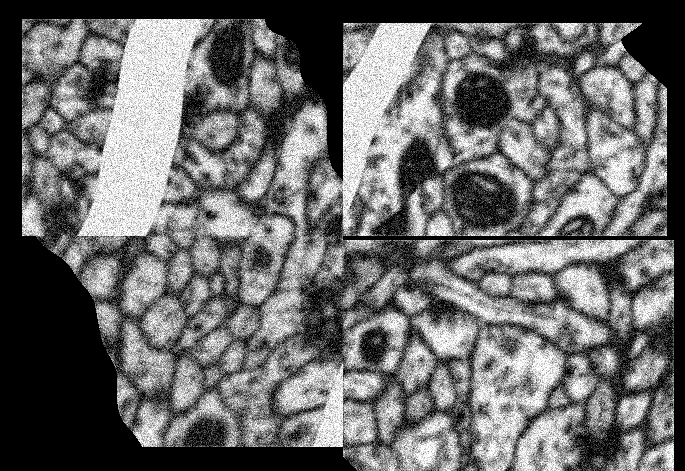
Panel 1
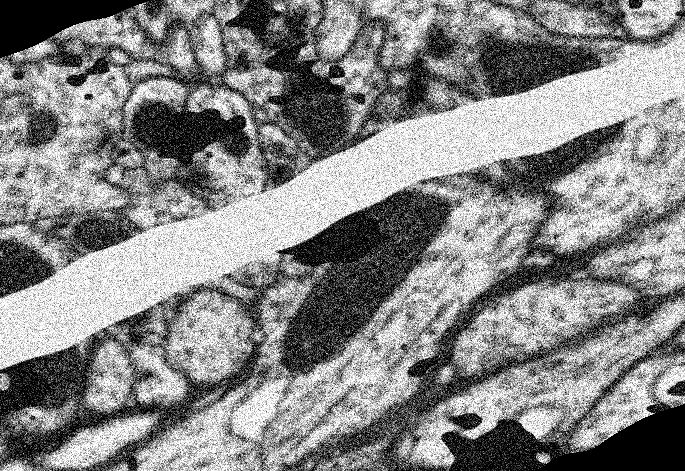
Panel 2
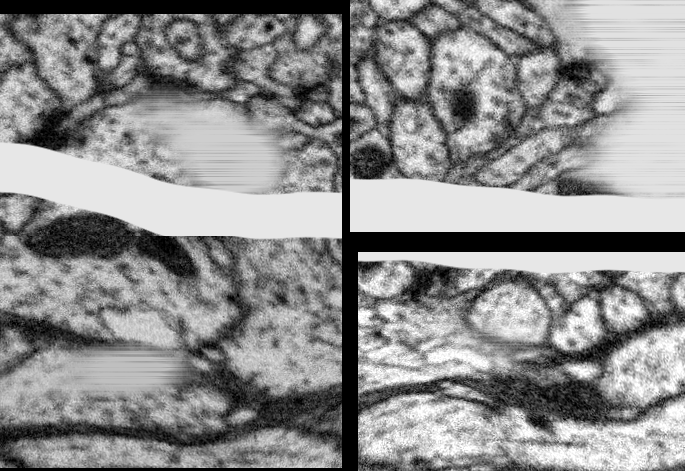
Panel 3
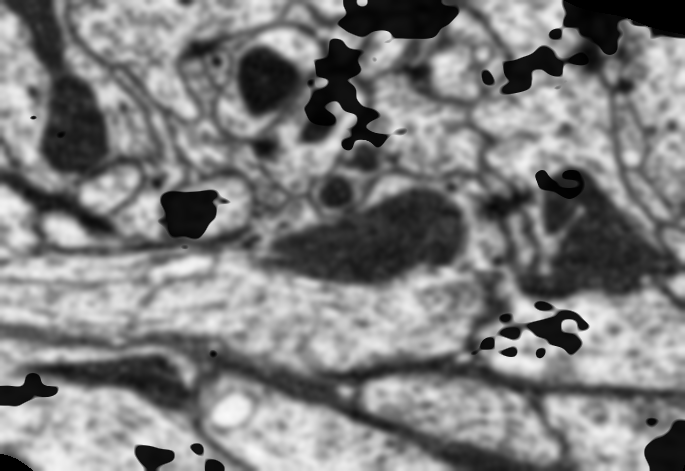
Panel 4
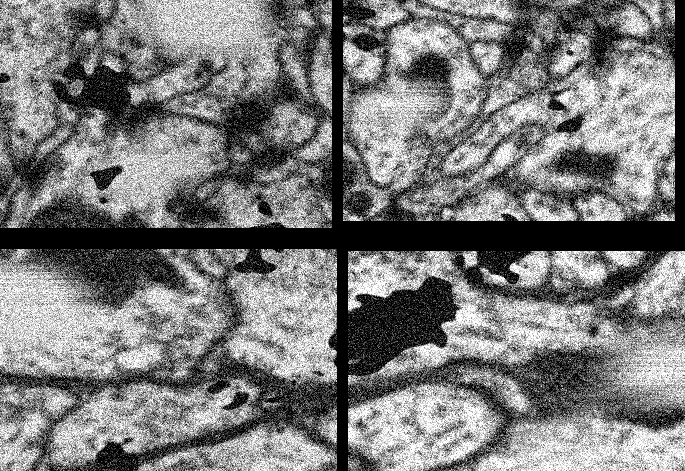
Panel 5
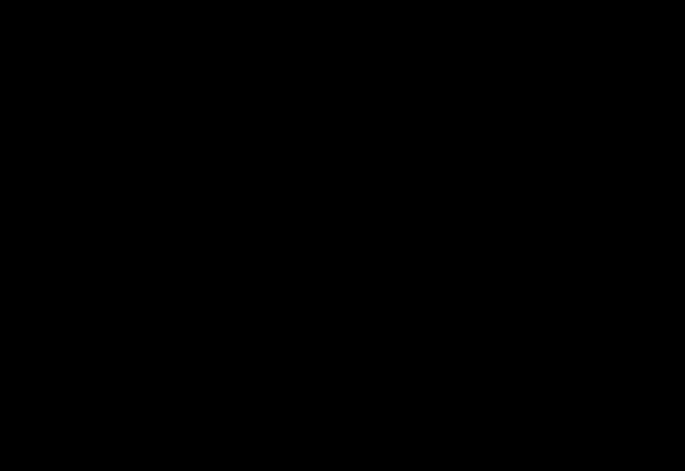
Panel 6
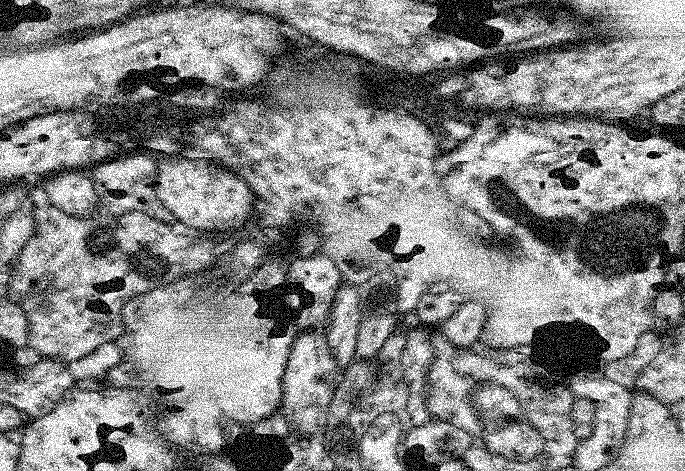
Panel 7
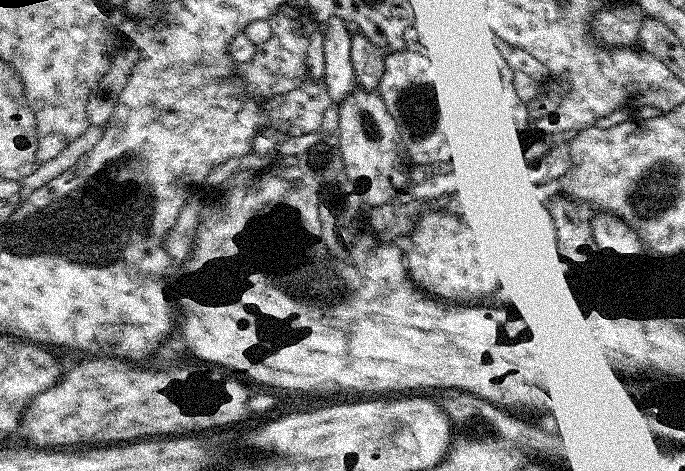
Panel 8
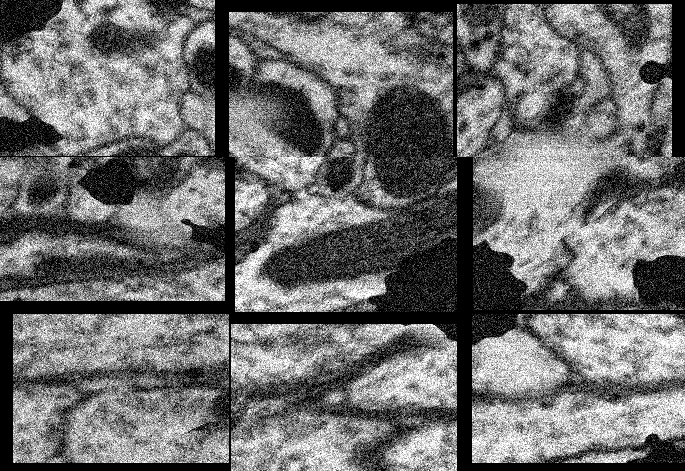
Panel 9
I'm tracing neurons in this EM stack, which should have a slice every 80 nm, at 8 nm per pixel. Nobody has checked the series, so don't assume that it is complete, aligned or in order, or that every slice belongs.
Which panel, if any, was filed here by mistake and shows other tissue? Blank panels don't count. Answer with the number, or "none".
1

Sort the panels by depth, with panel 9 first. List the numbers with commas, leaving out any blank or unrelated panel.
9, 2, 4, 8, 5, 3, 7

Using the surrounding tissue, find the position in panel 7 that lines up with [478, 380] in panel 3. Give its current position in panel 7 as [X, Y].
[186, 110]

